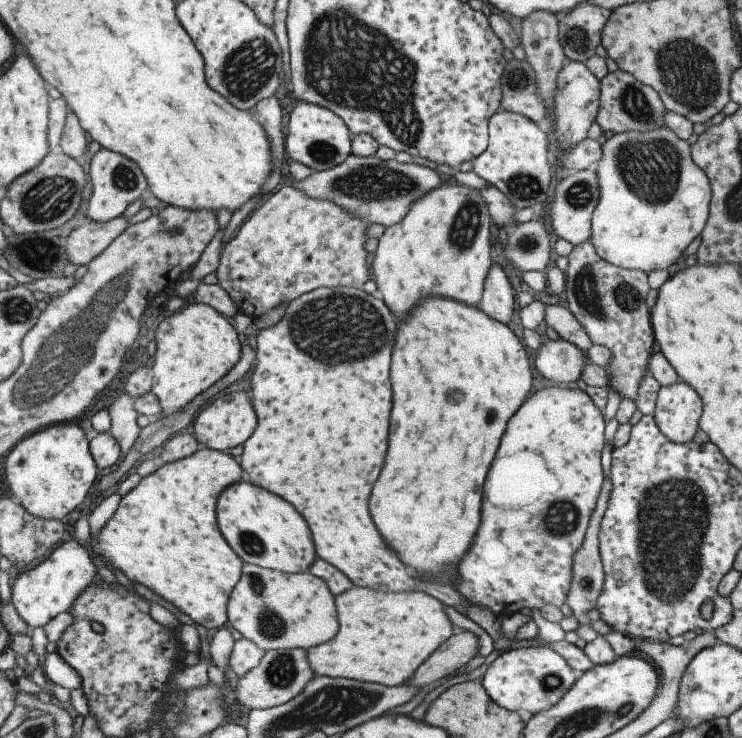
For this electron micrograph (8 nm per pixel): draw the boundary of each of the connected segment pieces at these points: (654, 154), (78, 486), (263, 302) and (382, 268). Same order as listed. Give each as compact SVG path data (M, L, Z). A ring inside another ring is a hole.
M668 127L657 128L653 132L619 132L605 140L600 146L601 160L593 167L595 176L597 176L597 188L599 188L599 198L597 199L597 206L591 213L590 218L590 237L589 242L593 245L594 251L597 256L622 269L635 269L647 274L654 270L672 270L680 264L681 254L687 246L693 241L694 238L700 235L700 232L705 226L708 217L708 206L711 198L711 189L709 188L709 180L705 176L705 172L693 164L689 152L691 149L687 141L679 140L677 136Z
M70 422L47 425L47 428L16 441L4 454L3 469L13 499L39 519L59 520L69 514L86 499L97 476L97 467L89 454L84 433Z
M284 186L259 202L236 230L235 237L220 250L218 266L214 271L216 284L225 290L237 311L252 319L319 287L361 289L369 278L365 252L365 240L368 239L365 230L368 225L367 221L359 220L325 198L309 198L297 188Z
M445 178L437 188L429 190L421 198L417 196L407 208L407 214L403 214L397 224L384 228L383 234L377 238L371 270L376 290L381 292L381 300L395 314L395 318L405 320L415 308L417 300L427 296L451 298L467 306L478 306L485 274L492 264L490 240L495 230L488 211L479 190L457 183L454 179Z

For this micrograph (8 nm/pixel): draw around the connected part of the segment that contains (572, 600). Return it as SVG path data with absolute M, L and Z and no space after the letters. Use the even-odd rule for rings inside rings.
M602 475L601 490L597 496L593 512L589 516L589 522L584 534L583 542L579 546L579 550L571 556L571 584L569 584L569 590L565 594L565 604L571 609L573 618L577 620L577 628L575 628L575 634L584 640L586 643L591 642L598 634L589 626L592 620L587 618L587 612L593 608L599 592L601 592L601 586L603 582L602 566L598 557L598 538L599 523L603 518L607 501L609 500L609 493L611 492L612 484L609 476Z

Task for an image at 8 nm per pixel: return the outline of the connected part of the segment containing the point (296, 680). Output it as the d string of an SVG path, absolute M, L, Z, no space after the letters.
M300 648L264 651L259 664L237 679L235 691L230 694L230 698L249 711L273 708L289 702L315 676L305 660L305 651Z

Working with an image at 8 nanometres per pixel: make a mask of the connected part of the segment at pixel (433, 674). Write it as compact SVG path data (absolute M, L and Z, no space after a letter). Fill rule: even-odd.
M456 630L422 662L405 685L427 686L443 676L455 672L477 656L478 637L468 630Z

